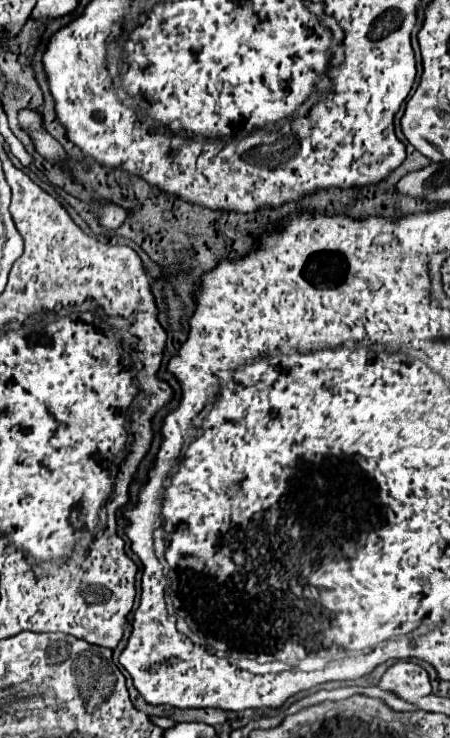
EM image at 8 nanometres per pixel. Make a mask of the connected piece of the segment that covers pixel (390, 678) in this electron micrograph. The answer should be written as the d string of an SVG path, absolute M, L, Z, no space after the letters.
M399 660L383 674L379 686L383 690L393 690L401 698L415 702L421 696L431 694L431 682L425 668L411 660Z

